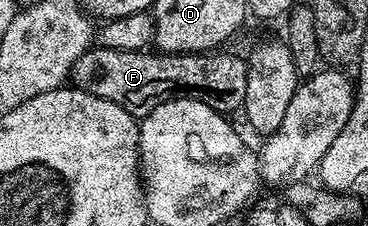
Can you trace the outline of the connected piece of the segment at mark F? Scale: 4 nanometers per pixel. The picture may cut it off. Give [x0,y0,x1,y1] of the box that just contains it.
[71,46,247,118]

